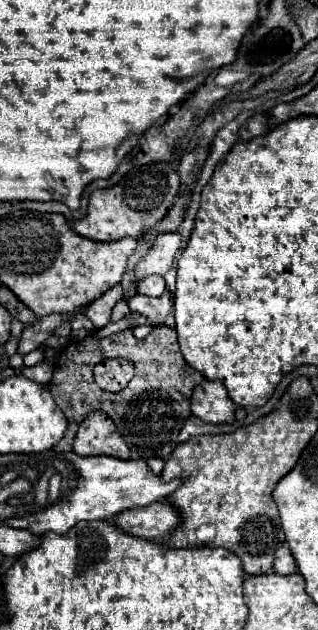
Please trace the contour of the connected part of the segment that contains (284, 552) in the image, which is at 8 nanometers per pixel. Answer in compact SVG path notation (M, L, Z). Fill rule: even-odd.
M282 545L282 547L278 547L278 549L276 549L272 571L274 571L274 573L280 573L280 575L296 573L296 561L292 559L292 553L288 551L288 547L286 547L286 545Z

